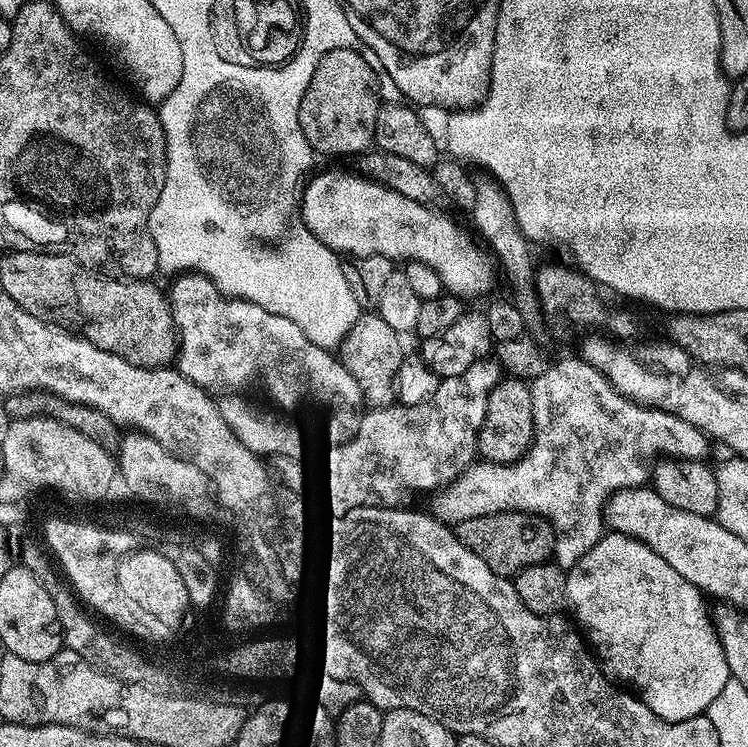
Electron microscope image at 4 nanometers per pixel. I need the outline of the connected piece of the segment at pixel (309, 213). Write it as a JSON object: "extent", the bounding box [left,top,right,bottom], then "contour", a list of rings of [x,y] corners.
{"extent":[300,171,498,296],"contour":[[[351,171],[318,172],[305,183],[304,201],[300,203],[300,216],[314,238],[338,254],[378,254],[393,262],[422,262],[430,266],[438,278],[442,278],[445,289],[453,296],[489,295],[487,292],[492,288],[492,279],[498,276],[498,272],[493,257],[477,243],[467,227],[464,229],[450,217],[435,212],[435,207],[414,202],[414,198],[406,198],[406,194],[398,194],[373,180],[367,180],[365,176]]]}

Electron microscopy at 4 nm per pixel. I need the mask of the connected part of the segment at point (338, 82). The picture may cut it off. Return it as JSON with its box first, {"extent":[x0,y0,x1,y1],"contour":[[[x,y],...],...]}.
{"extent":[298,47,382,158],"contour":[[[355,47],[330,50],[320,59],[310,78],[298,118],[313,153],[352,158],[373,147],[382,103],[380,84],[376,81],[373,61],[363,51],[356,51]]]}

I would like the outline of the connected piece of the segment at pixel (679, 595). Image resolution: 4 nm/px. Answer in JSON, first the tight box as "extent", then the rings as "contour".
{"extent":[567,531,730,722],"contour":[[[609,531],[601,536],[575,568],[567,569],[567,573],[567,607],[576,611],[575,623],[582,629],[609,677],[624,686],[632,683],[640,701],[663,720],[682,722],[686,718],[705,715],[710,702],[722,694],[722,686],[726,686],[730,678],[726,654],[705,593],[682,578],[682,574],[678,574],[666,558],[650,550],[650,546],[621,532]]]}

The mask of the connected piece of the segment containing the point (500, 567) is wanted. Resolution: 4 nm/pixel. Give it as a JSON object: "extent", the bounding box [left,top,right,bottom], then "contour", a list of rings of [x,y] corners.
{"extent":[454,512,557,578],"contour":[[[533,512],[482,514],[482,518],[466,518],[466,522],[455,525],[454,531],[466,550],[478,554],[478,558],[482,558],[482,562],[499,576],[509,578],[530,566],[549,563],[557,546],[556,529],[552,523]]]}

